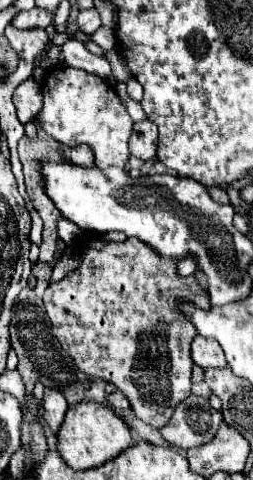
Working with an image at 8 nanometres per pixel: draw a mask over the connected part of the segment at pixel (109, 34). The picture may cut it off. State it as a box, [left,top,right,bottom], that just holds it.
[73,26,116,52]

